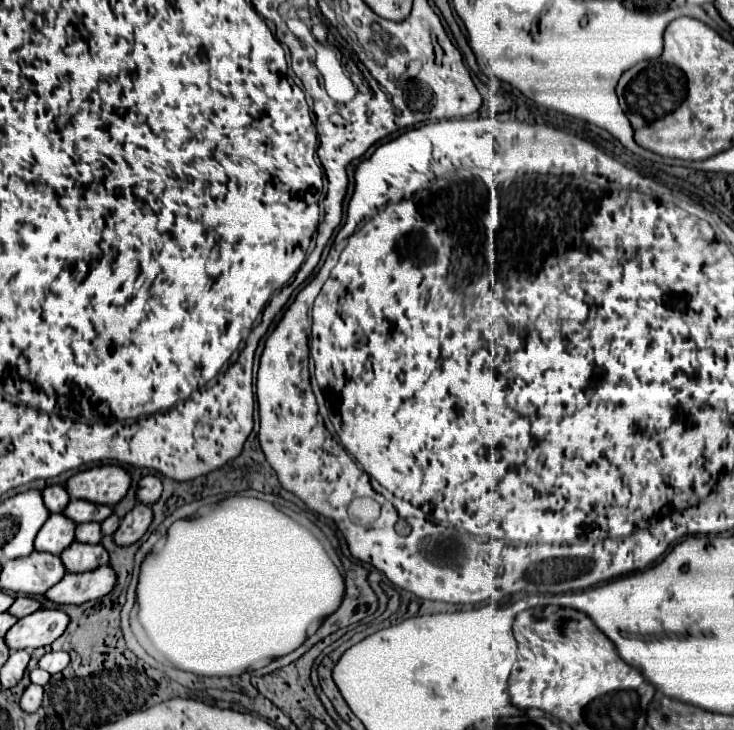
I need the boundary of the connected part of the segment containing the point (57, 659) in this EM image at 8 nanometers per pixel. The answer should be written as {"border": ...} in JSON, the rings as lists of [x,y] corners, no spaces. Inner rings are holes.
{"border":[[[52,651],[52,653],[46,653],[46,655],[40,659],[38,667],[44,669],[44,671],[48,671],[50,675],[54,675],[54,673],[62,671],[68,663],[70,663],[70,655],[68,655],[66,651]]]}

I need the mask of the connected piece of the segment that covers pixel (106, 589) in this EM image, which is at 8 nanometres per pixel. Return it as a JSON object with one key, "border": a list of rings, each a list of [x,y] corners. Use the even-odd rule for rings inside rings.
{"border":[[[110,565],[92,569],[90,573],[66,573],[62,581],[46,591],[46,597],[54,603],[86,603],[108,595],[116,587],[116,573]]]}

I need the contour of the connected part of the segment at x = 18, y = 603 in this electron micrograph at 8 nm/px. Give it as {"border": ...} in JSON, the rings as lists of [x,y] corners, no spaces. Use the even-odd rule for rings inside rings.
{"border":[[[18,595],[16,601],[14,601],[12,607],[10,607],[10,613],[16,615],[16,617],[26,617],[26,615],[38,611],[40,607],[42,607],[42,605],[40,605],[36,599],[32,599],[32,597],[28,597],[28,595]]]}

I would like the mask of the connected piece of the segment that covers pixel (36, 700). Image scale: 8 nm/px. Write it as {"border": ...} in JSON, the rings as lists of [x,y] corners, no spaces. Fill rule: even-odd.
{"border":[[[30,685],[26,691],[24,691],[24,695],[22,695],[22,699],[20,699],[20,707],[24,709],[24,711],[36,711],[38,707],[40,707],[40,703],[42,703],[42,693],[44,693],[44,689],[40,687],[40,685]]]}

